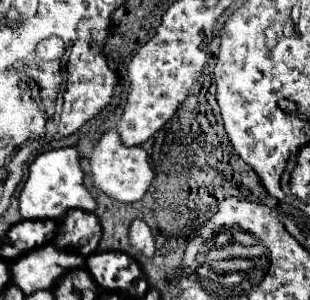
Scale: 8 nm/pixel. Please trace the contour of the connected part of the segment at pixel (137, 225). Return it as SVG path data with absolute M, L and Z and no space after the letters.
M133 220L131 222L131 226L129 226L129 242L131 242L131 246L141 250L149 258L155 254L153 234L151 234L149 226L143 220Z

